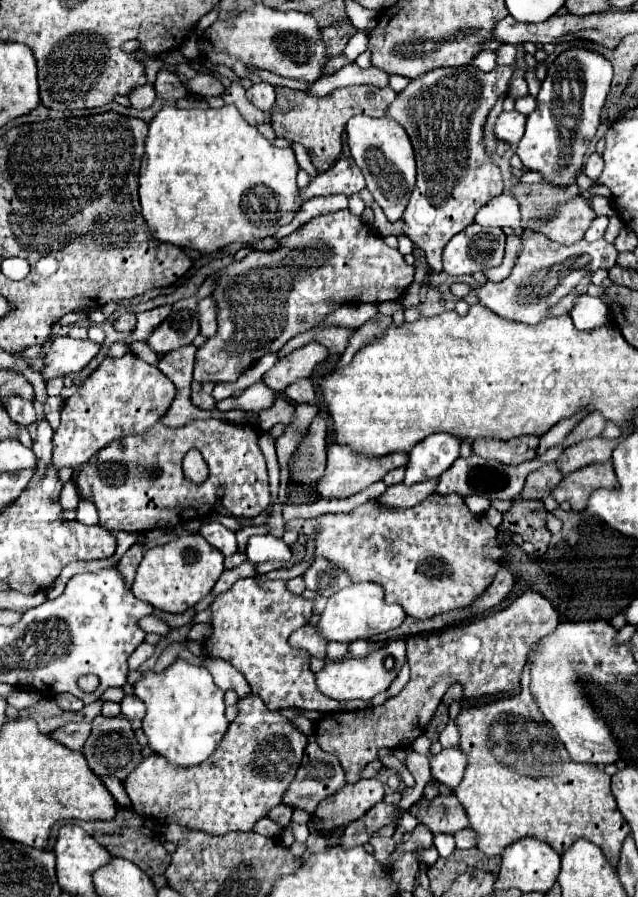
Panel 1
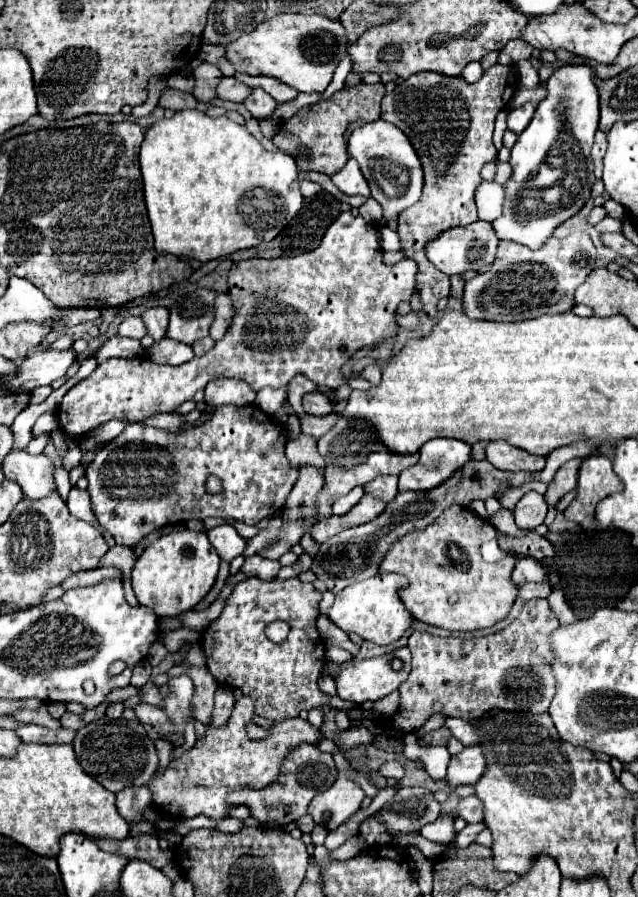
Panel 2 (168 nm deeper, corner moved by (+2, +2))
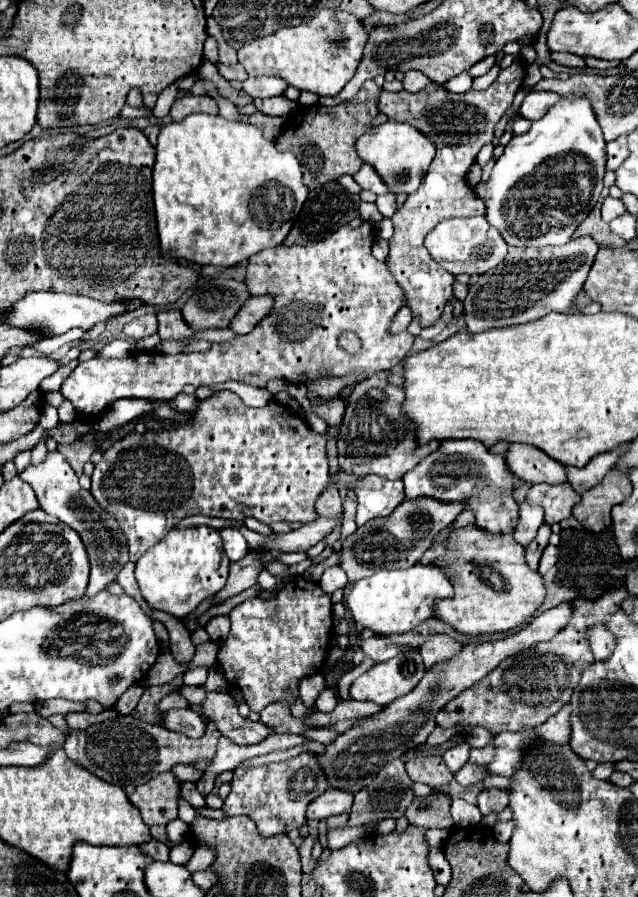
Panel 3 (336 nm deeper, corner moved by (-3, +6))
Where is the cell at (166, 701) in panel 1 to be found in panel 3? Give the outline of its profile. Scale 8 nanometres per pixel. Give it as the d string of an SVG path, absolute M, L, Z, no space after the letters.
M198 667L190 673L184 675L184 683L186 685L204 685L206 683L206 669L204 667Z

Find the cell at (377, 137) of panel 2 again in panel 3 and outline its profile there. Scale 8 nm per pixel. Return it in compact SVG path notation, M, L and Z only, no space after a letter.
M386 121L378 127L368 129L362 137L358 137L356 151L358 151L358 155L364 163L368 163L376 169L376 173L388 185L388 191L392 195L416 193L426 171L428 171L428 165L434 159L432 141L428 141L412 125L404 125L404 123L398 123L398 121Z

